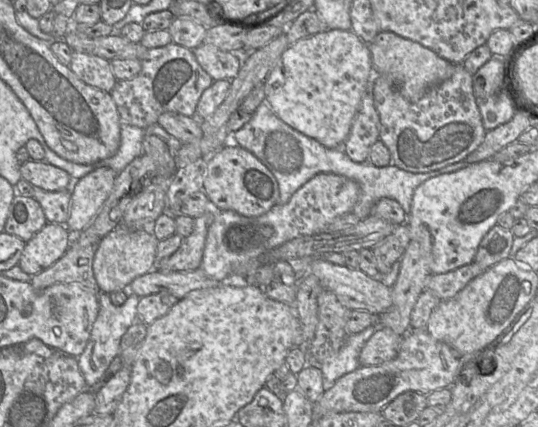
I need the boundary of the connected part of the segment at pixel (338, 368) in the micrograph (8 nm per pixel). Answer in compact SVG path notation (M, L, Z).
M374 324L359 333L348 335L338 353L319 365L327 385L333 384L340 377L361 366L359 362L361 349L379 327L379 324Z

